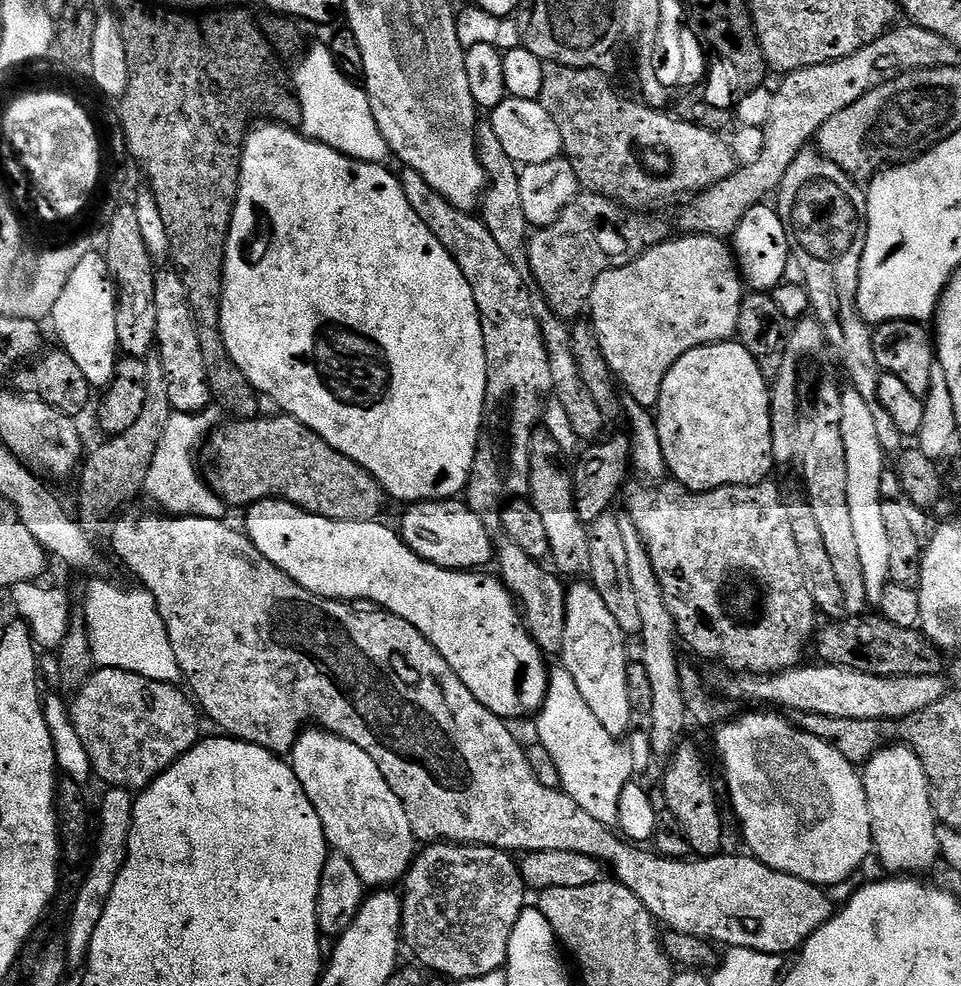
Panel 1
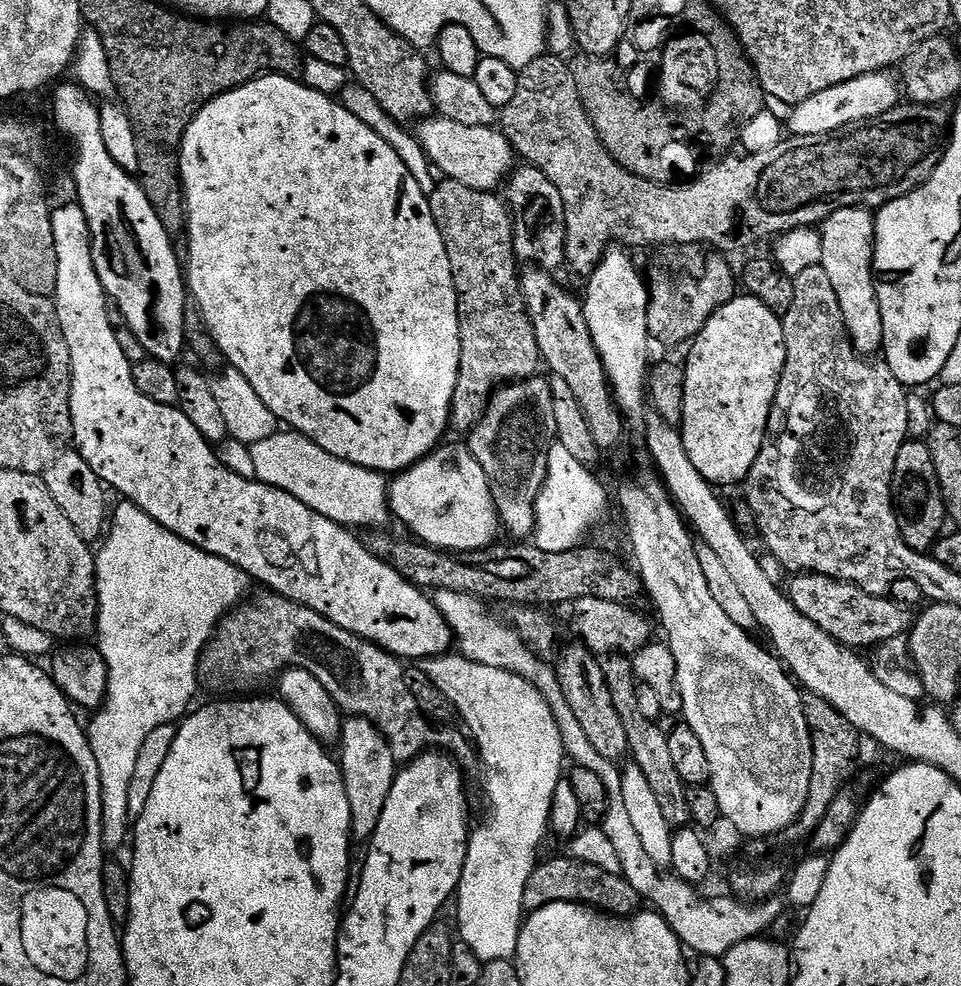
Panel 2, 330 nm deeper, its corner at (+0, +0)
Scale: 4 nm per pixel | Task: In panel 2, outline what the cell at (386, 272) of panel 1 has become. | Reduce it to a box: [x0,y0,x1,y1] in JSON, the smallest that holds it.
[180,76,460,474]

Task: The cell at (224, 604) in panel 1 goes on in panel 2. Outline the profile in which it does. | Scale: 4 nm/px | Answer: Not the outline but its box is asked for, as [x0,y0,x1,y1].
[198,590,473,762]

